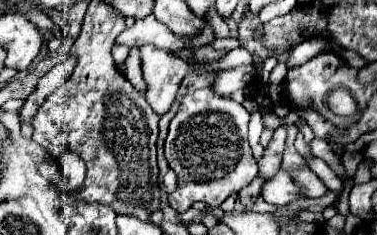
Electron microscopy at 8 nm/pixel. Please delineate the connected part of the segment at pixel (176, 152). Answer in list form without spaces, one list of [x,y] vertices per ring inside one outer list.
[[[210,87],[184,95],[178,113],[170,121],[164,145],[168,165],[178,175],[178,189],[168,197],[172,209],[184,213],[196,201],[218,207],[258,175],[258,165],[248,145],[248,121],[250,113],[240,103],[214,95]]]

